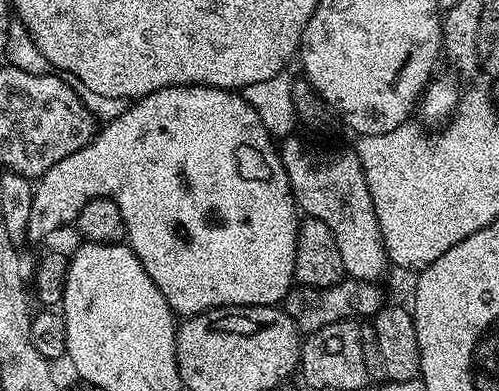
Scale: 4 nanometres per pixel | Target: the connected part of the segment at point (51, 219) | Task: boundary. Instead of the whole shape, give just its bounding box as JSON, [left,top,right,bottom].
[25,85,299,318]

